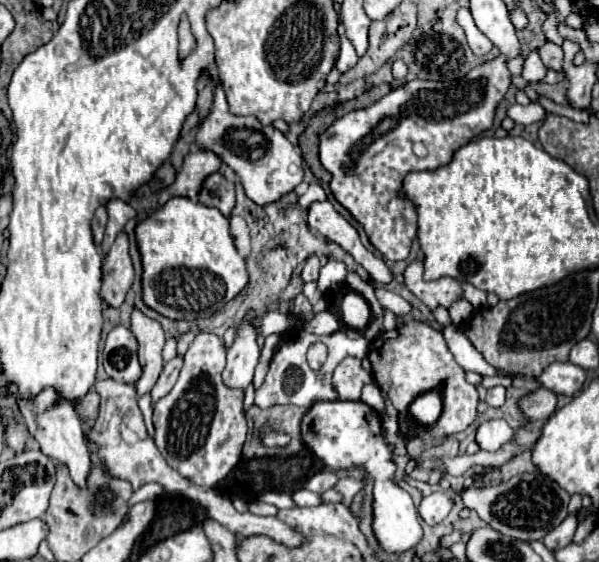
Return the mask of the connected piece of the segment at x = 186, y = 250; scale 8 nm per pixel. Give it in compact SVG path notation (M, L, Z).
M173 197L135 229L143 257L143 299L169 319L201 319L219 311L249 281L245 259L237 253L229 219L215 207Z

